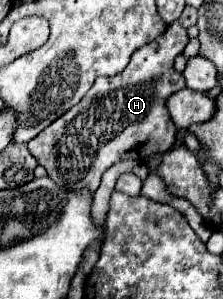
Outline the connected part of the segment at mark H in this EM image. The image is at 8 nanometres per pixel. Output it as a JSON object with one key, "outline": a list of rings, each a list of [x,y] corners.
{"outline":[[[179,22],[167,26],[159,38],[135,50],[121,74],[97,78],[77,106],[51,122],[27,144],[29,152],[57,184],[65,188],[89,186],[91,192],[99,188],[101,174],[113,162],[129,156],[135,146],[139,146],[139,160],[149,152],[167,152],[175,142],[177,128],[165,108],[165,98],[185,88],[183,76],[173,70],[173,60],[183,52],[187,42],[187,30]]]}

